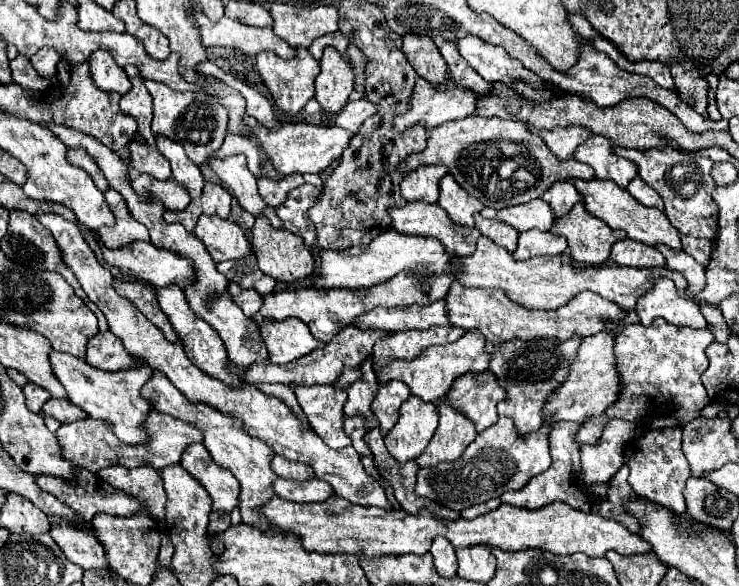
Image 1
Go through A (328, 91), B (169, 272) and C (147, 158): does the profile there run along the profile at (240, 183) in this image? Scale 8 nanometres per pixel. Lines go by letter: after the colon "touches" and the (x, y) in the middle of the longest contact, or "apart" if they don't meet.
A: apart
B: apart
C: apart

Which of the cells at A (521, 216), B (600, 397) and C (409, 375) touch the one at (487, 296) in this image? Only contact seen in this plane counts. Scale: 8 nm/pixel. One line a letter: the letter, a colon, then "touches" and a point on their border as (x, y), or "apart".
A: apart
B: touches (598, 332)
C: touches (481, 335)

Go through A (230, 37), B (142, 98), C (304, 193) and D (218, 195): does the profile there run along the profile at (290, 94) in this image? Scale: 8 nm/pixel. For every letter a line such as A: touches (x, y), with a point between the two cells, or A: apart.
A: touches (277, 55)
B: apart
C: apart
D: apart

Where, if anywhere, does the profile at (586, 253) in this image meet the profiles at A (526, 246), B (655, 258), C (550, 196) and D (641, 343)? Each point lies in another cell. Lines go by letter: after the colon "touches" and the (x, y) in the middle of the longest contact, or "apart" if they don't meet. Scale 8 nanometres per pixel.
A: touches (563, 236)
B: touches (614, 243)
C: touches (570, 209)
D: apart

